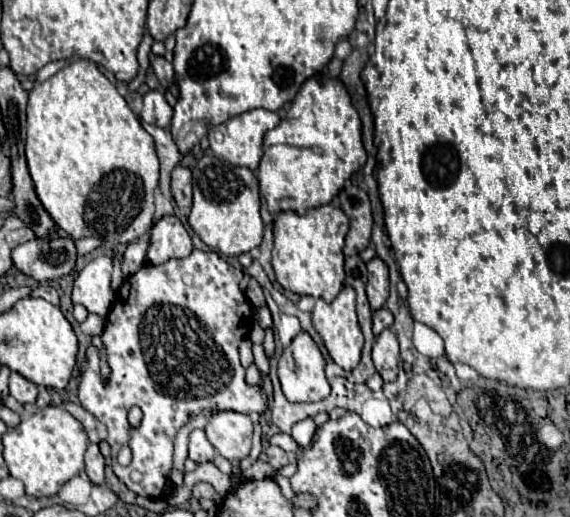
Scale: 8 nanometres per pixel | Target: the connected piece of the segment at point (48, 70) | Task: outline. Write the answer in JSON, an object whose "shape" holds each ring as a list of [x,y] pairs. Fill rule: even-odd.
{"shape":[[[66,59],[66,61],[52,61],[52,63],[48,63],[46,67],[42,67],[40,71],[38,71],[38,75],[36,75],[36,81],[46,81],[48,77],[52,77],[58,69],[62,69],[62,67],[66,67],[70,61]]]}

